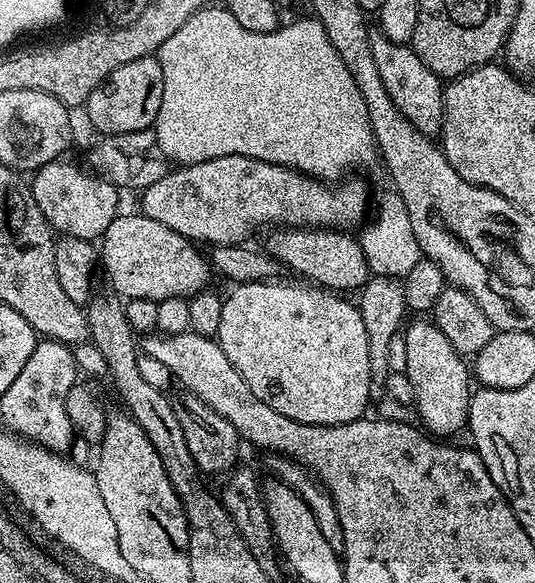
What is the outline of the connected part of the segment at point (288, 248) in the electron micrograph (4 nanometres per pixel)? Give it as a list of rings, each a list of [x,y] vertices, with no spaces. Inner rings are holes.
[[[276,228],[269,234],[272,235],[268,238],[268,246],[266,245],[267,253],[281,267],[288,269],[289,266],[296,273],[293,275],[325,290],[356,292],[370,277],[368,262],[364,258],[360,243],[351,233],[335,228]]]

